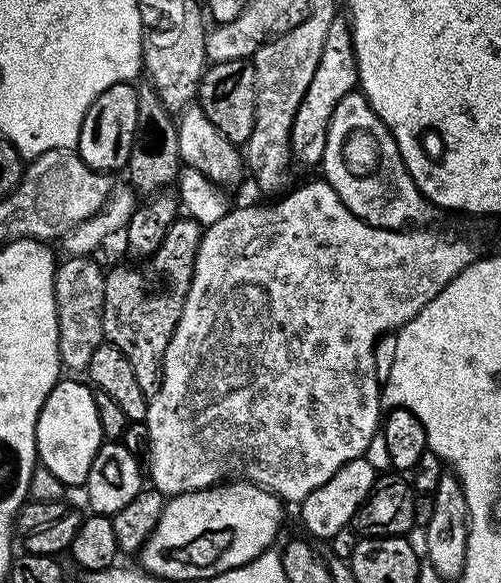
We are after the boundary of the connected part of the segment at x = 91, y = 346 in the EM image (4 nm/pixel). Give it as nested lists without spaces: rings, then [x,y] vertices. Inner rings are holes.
[[[69,255],[65,257],[65,260],[62,258],[58,262],[57,272],[53,278],[55,281],[55,305],[59,317],[59,353],[61,354],[62,364],[68,370],[70,367],[73,370],[70,372],[73,373],[84,372],[89,366],[95,349],[99,349],[99,345],[106,342],[103,333],[103,289],[105,288],[106,268],[100,267],[95,260],[96,258],[88,255]]]

